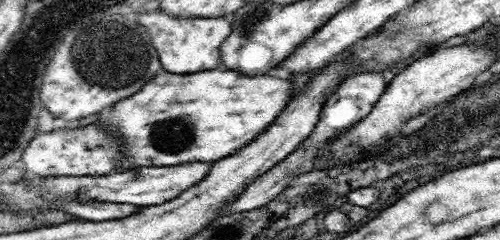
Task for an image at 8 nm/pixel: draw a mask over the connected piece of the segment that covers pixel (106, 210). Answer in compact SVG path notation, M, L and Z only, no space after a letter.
M63 202L59 204L61 210L85 218L85 220L93 220L93 222L101 222L101 220L115 220L115 218L127 218L133 212L139 212L141 208L135 204L125 204L115 202L87 202L87 204L79 204L79 202Z

